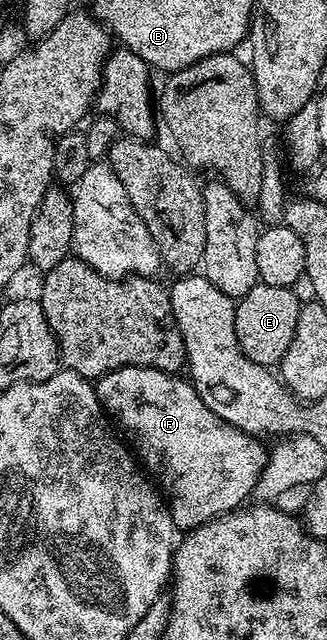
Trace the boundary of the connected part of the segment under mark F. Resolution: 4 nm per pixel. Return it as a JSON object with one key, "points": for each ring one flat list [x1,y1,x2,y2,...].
{"points":[[122,367,102,375,94,389,104,412,131,434,130,442,133,447,135,442,134,450,142,466,157,480,176,528,190,529,244,506,265,469,269,451,259,444,262,442,256,436,235,428,213,413,195,391,193,383,179,378,183,377,152,367]]}

